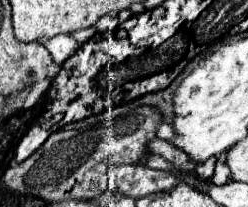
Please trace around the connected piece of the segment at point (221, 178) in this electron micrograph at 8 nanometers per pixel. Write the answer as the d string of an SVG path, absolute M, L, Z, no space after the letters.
M223 153L223 157L217 159L217 167L215 167L215 173L213 173L213 177L211 177L211 183L213 183L213 185L225 185L225 183L229 181L227 167L225 167L223 159L225 159L225 153Z

